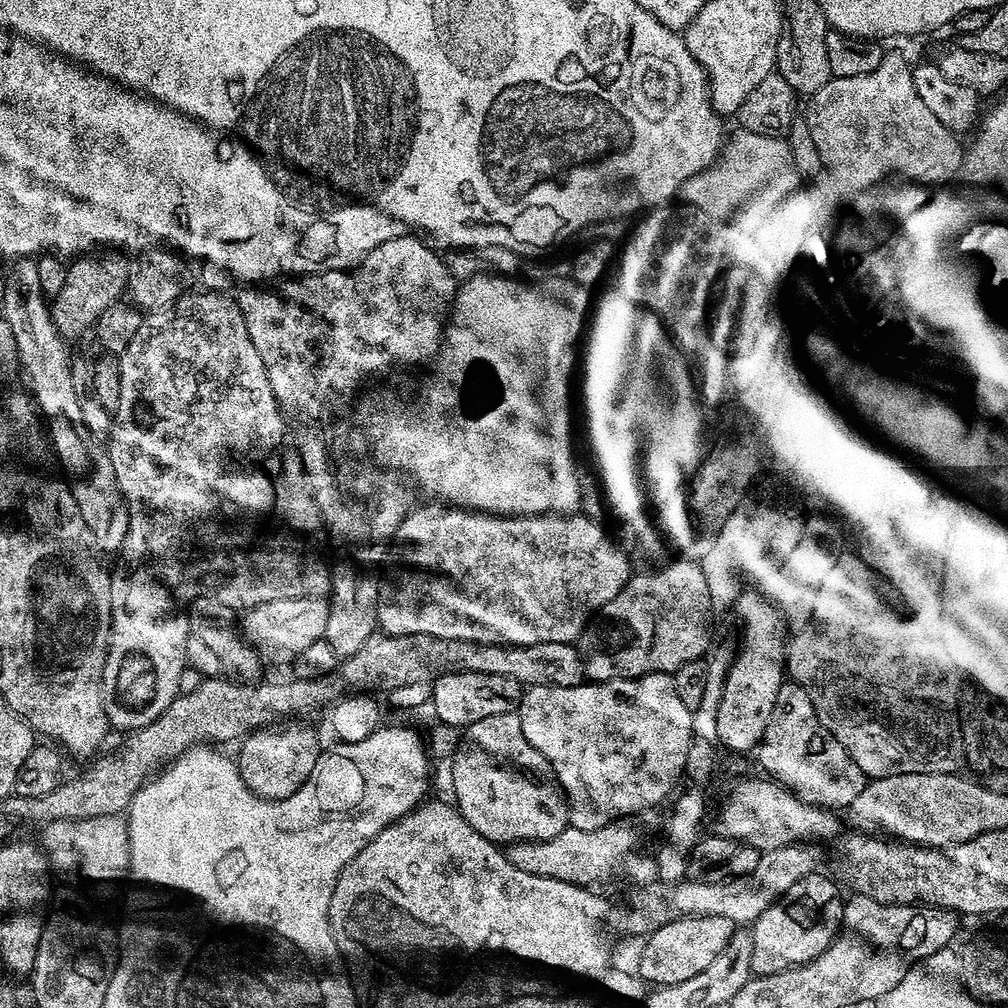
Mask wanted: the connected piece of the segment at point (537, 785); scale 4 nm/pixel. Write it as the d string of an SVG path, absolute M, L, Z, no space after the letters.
M513 710L506 714L494 714L494 718L482 718L482 722L469 724L467 728L463 729L460 745L451 759L454 772L454 794L456 795L455 807L460 809L460 815L466 818L466 822L470 822L470 826L474 826L474 830L478 830L478 834L482 834L493 844L507 846L519 844L521 840L549 840L562 834L562 830L569 827L568 801L564 799L564 791L560 789L560 783L557 782L556 775L552 773L552 767L548 765L546 758L542 758L542 754L538 754L538 750L534 750L534 746L530 746L530 742L526 742L526 734L522 734L519 711Z

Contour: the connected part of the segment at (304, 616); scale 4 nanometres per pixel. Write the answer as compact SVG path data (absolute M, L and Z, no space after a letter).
M320 596L278 598L247 609L242 616L242 635L250 647L265 661L291 665L306 650L306 646L324 639L329 601Z

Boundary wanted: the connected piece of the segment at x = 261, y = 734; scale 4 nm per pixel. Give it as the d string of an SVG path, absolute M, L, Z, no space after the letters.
M300 722L261 728L243 737L239 745L238 767L246 786L254 790L254 794L267 800L290 798L290 794L297 792L310 778L322 749L318 744L315 727L307 728L304 724L296 723Z

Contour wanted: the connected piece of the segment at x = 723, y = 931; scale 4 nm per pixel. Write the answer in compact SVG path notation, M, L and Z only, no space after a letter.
M684 916L681 920L671 920L654 930L643 941L645 944L640 952L639 979L652 986L686 982L686 978L702 974L702 970L706 970L706 966L710 966L710 962L714 962L714 958L718 958L722 950L726 950L730 938L736 931L738 925L730 922L730 918Z

